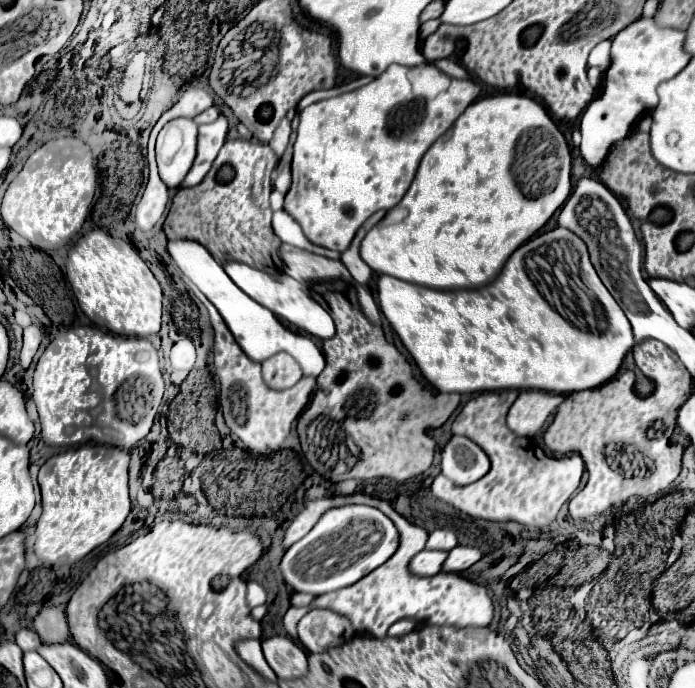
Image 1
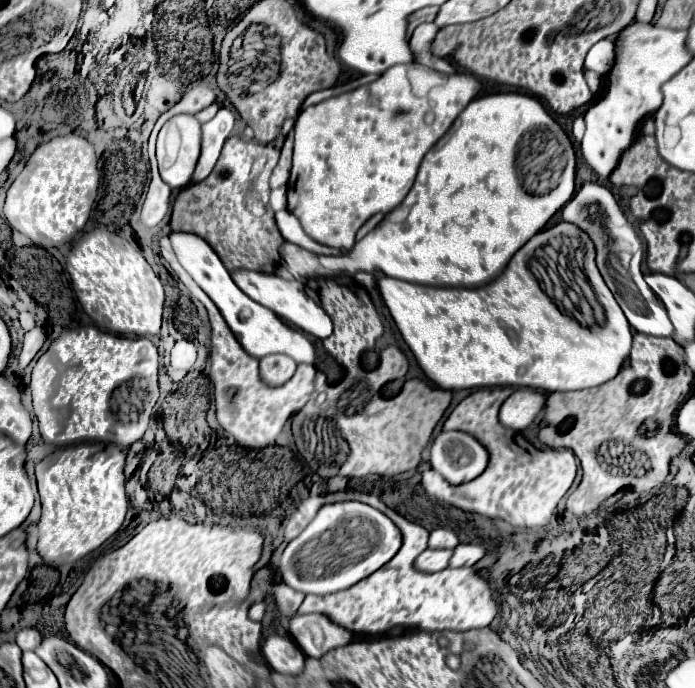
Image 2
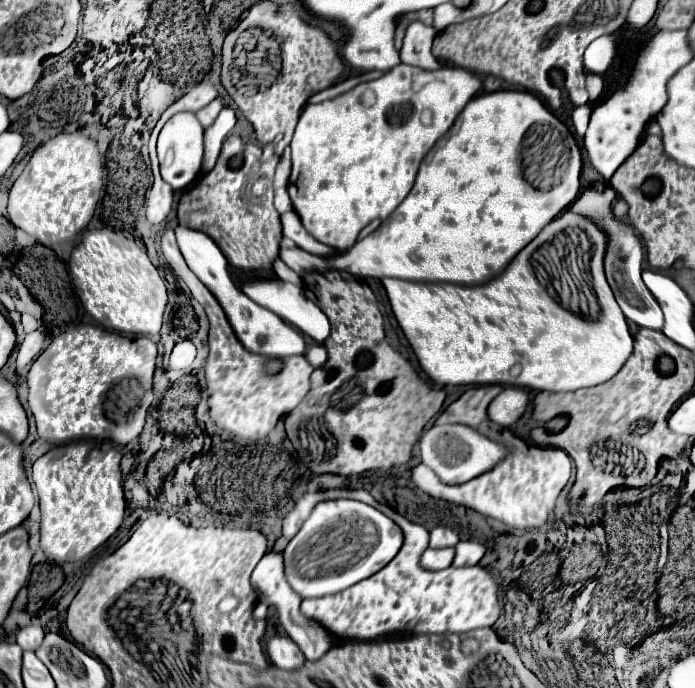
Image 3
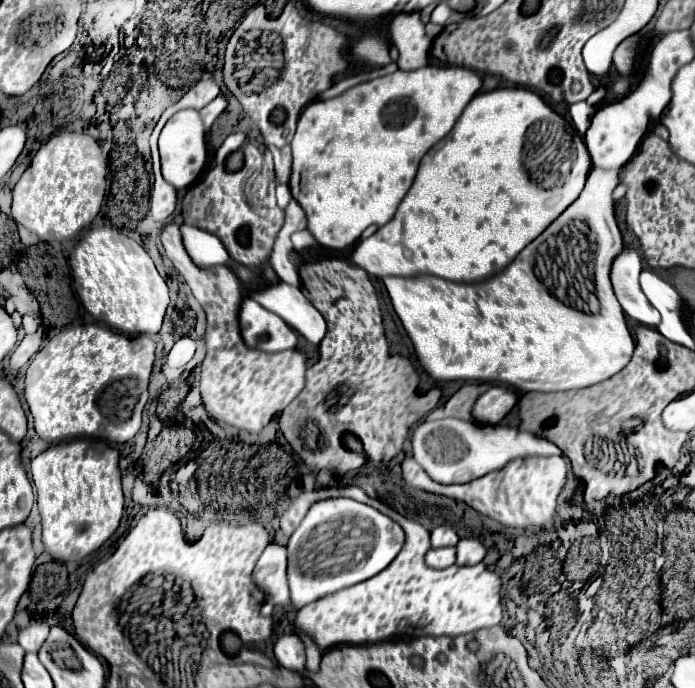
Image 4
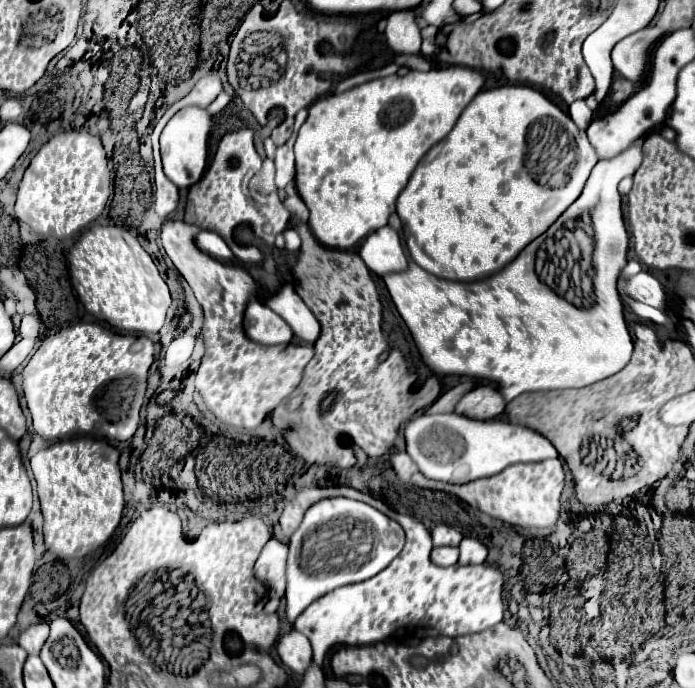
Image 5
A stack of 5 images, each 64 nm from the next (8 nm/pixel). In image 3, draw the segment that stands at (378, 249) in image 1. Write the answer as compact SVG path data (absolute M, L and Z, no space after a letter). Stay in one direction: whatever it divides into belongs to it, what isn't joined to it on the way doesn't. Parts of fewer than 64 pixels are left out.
M498 90L498 92L490 92L490 94L482 94L482 96L476 96L470 100L470 104L462 110L462 114L458 116L458 120L454 122L447 134L440 139L435 146L429 151L429 153L422 160L418 176L416 176L416 182L410 190L410 194L406 196L406 200L394 210L394 214L384 220L380 224L378 230L374 230L370 236L358 240L348 252L336 256L336 258L320 258L320 256L314 256L310 252L304 252L300 248L284 248L280 252L282 260L298 274L302 272L310 272L310 270L328 270L328 268L336 268L336 270L346 270L350 274L356 274L356 276L364 276L364 278L386 278L386 276L392 276L392 278L402 278L402 280L420 280L420 282L452 282L452 284L484 284L488 280L492 280L494 276L498 276L508 264L510 260L526 246L530 244L538 234L540 230L550 224L562 210L566 210L574 198L578 198L578 192L580 192L580 174L582 174L582 152L580 152L580 146L574 142L574 158L570 158L570 174L566 174L566 182L562 182L562 186L558 186L558 190L550 190L550 194L546 194L544 190L538 190L538 188L532 188L524 176L522 176L522 170L518 170L518 154L520 154L520 146L522 146L522 134L526 134L526 130L532 126L532 124L540 124L542 122L560 122L544 104L540 98L536 98L534 94L530 92L524 92L524 90Z

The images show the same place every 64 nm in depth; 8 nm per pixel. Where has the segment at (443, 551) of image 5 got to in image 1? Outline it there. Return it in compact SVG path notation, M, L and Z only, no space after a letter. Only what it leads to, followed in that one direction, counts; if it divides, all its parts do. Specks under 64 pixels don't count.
M422 550L418 552L412 562L410 562L410 570L416 576L434 576L442 570L442 564L446 560L448 552L438 552L438 550Z

